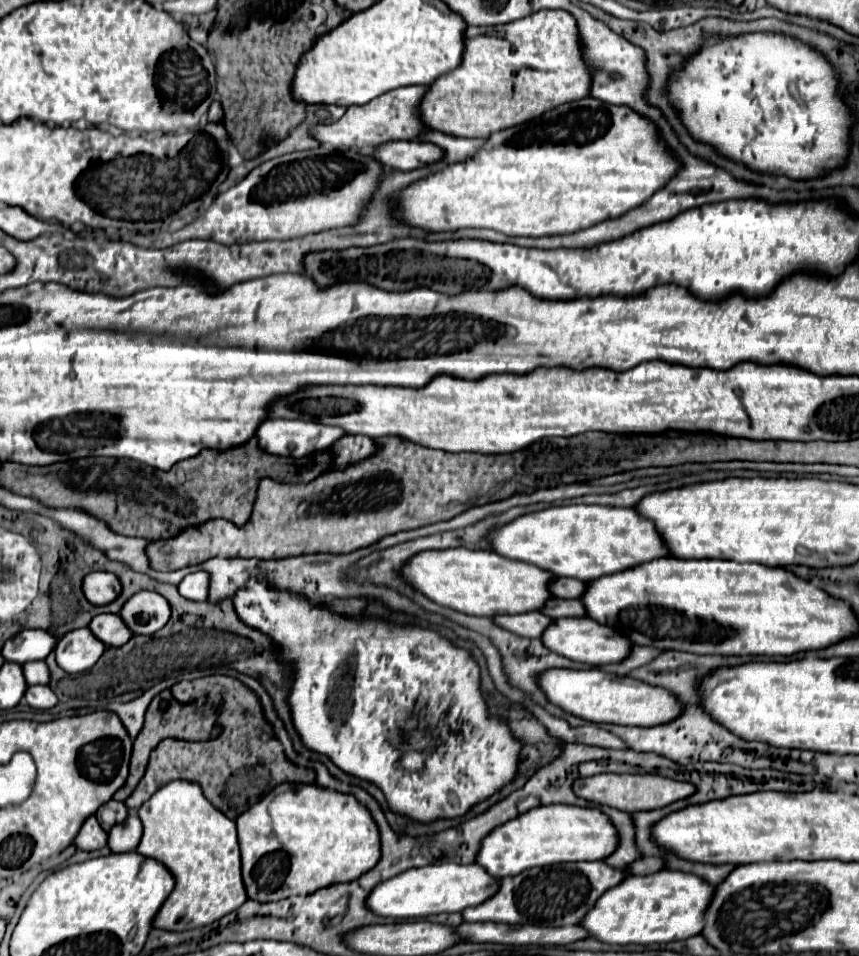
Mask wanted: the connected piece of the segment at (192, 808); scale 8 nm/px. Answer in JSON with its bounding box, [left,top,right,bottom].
[136,782,246,932]

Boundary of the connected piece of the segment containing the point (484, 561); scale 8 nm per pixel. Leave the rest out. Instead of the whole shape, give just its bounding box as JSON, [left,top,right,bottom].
[402,548,552,616]

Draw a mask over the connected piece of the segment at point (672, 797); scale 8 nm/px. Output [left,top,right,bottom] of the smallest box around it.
[574,774,694,812]

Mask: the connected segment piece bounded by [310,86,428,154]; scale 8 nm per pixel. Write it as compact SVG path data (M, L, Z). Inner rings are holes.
M406 86L390 90L364 106L350 106L338 122L316 124L310 128L310 136L316 138L330 152L346 152L350 148L374 148L390 140L412 140L420 132L428 130L418 118L418 102L426 94L426 86Z

